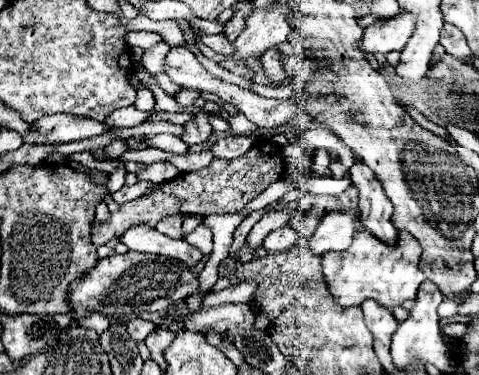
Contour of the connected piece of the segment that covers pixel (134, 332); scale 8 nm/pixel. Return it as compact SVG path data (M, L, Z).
M135 318L135 320L131 320L131 322L127 324L127 332L129 332L129 336L131 336L133 340L145 340L145 336L147 336L153 328L155 328L155 324L149 322L149 320L143 320L143 318Z

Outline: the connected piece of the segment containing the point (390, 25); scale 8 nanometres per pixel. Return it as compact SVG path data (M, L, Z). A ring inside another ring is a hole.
M401 8L397 16L373 22L369 28L365 28L361 48L369 54L387 54L393 50L401 50L413 36L415 24L415 14L407 8Z

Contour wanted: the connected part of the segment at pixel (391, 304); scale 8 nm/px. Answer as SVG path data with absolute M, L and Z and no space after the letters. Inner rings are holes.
M363 228L355 232L353 244L347 250L327 252L323 256L323 272L337 304L359 306L363 300L373 298L375 302L391 310L405 300L413 300L417 288L425 280L425 274L419 268L421 252L421 244L405 230L399 230L397 242L389 244Z

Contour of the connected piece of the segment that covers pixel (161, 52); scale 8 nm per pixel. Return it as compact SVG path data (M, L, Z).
M164 41L146 50L142 56L142 65L151 75L164 73L164 61L170 46Z

